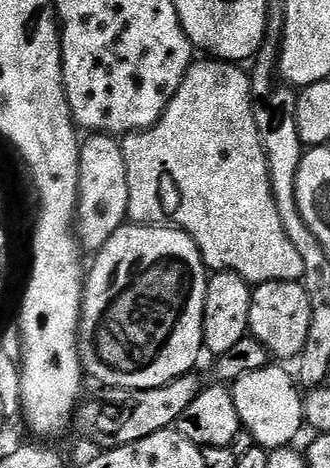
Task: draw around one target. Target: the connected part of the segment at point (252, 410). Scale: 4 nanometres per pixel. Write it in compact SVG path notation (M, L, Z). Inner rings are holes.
M271 364L264 368L256 368L256 372L247 372L232 384L232 393L238 421L241 429L251 434L253 445L269 452L282 446L290 446L304 430L302 420L303 391L296 381L295 375L285 370L285 365Z

